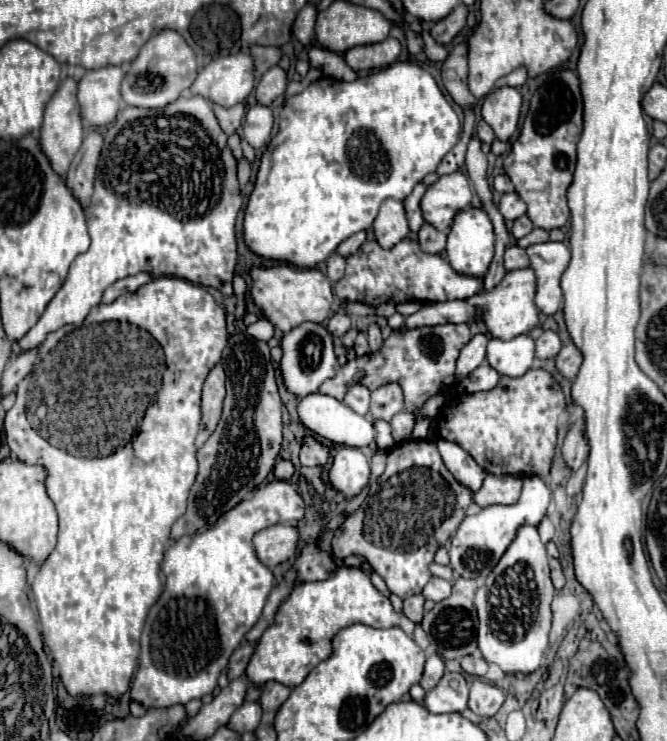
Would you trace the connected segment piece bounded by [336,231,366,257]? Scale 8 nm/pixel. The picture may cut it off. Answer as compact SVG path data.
M366 231L354 233L352 237L348 237L346 241L342 241L342 243L338 245L336 253L338 253L340 257L350 257L350 255L354 255L354 253L360 249L360 245L364 243L364 239L366 239Z

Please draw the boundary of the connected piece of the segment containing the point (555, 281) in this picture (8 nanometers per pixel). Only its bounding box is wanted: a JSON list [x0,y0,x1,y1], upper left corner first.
[526,243,570,315]

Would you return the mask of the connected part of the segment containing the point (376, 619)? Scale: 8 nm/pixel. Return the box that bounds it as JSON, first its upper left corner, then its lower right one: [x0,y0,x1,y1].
[246,565,416,687]

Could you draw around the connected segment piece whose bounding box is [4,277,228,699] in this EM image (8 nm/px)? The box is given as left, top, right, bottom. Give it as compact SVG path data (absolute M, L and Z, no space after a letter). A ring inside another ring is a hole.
M178 277L152 279L136 293L122 295L110 305L98 305L88 313L86 323L90 325L90 321L130 321L134 325L142 325L144 329L150 329L150 333L158 337L162 349L166 349L166 381L162 381L154 405L146 409L138 437L134 437L122 453L94 459L70 457L70 453L62 453L62 449L46 445L46 441L42 441L26 421L28 379L20 383L16 403L6 413L4 427L12 455L18 461L26 461L26 465L42 465L46 469L46 493L54 501L60 519L56 549L38 569L32 583L44 643L50 647L50 653L60 667L60 679L70 695L108 693L112 699L118 699L130 687L140 653L144 619L162 591L158 575L164 545L170 539L174 521L186 511L188 491L198 471L194 439L200 425L202 383L216 361L220 361L228 333L222 305L216 303L204 287Z

